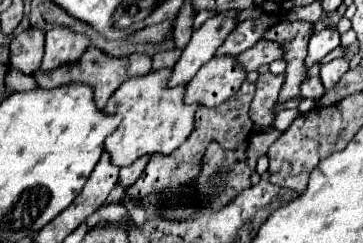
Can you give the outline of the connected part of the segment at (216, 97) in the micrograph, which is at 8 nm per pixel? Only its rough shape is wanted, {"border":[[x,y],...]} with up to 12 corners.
{"border":[[236,55],[214,57],[192,77],[184,101],[216,107],[248,73]]}

